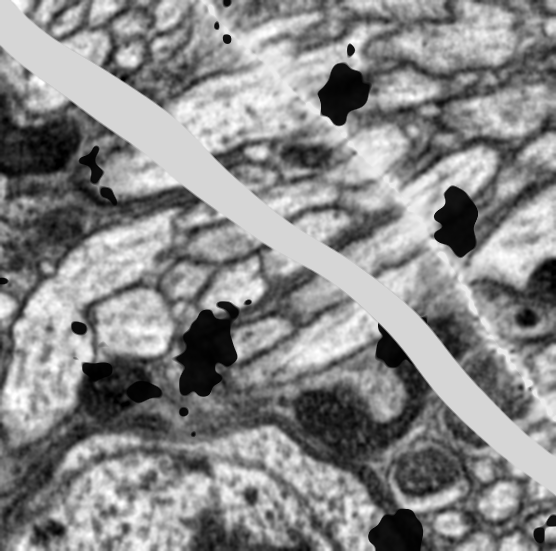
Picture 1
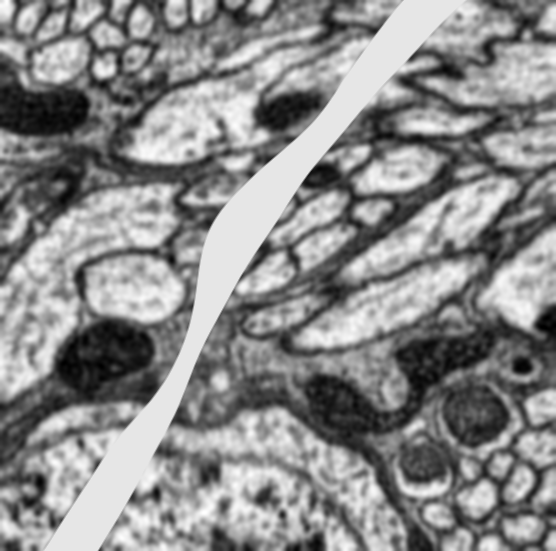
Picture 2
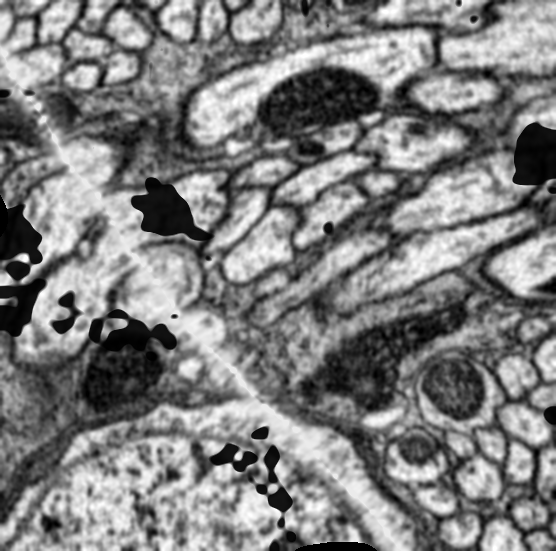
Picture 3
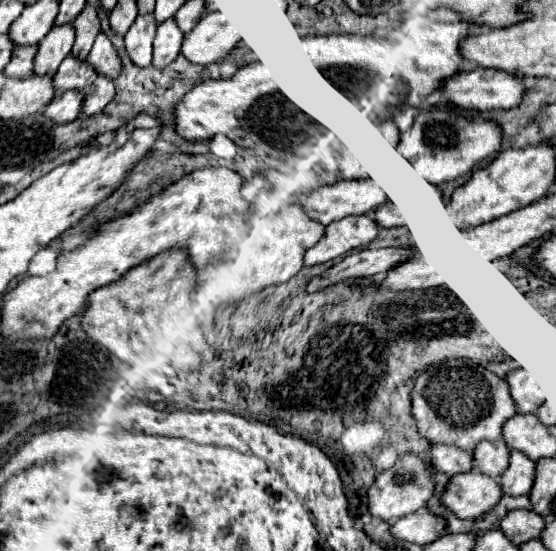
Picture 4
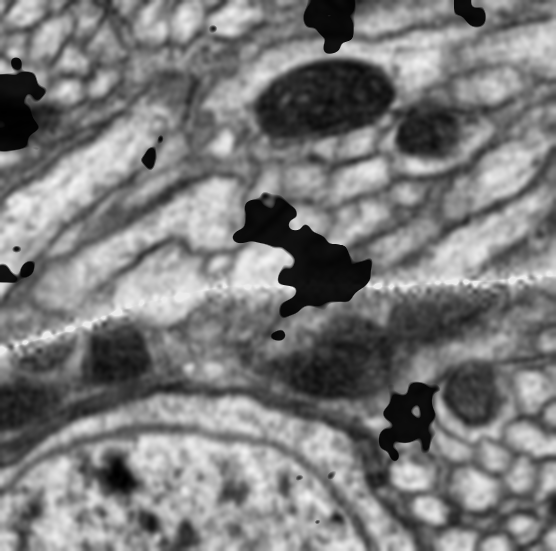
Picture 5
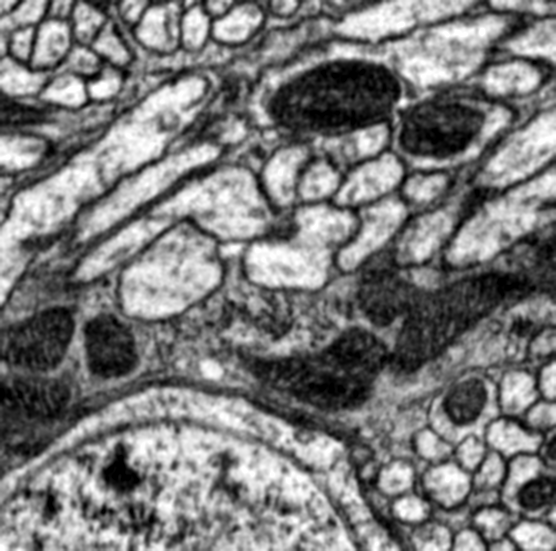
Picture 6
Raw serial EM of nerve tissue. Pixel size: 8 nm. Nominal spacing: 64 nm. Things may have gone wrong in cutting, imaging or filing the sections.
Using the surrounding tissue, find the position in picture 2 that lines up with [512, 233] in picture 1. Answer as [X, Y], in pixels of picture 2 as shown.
[512, 275]

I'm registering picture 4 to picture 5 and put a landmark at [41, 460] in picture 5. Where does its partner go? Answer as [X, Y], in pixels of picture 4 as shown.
[15, 476]

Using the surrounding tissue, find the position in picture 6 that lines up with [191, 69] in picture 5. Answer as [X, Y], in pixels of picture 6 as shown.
[204, 71]

